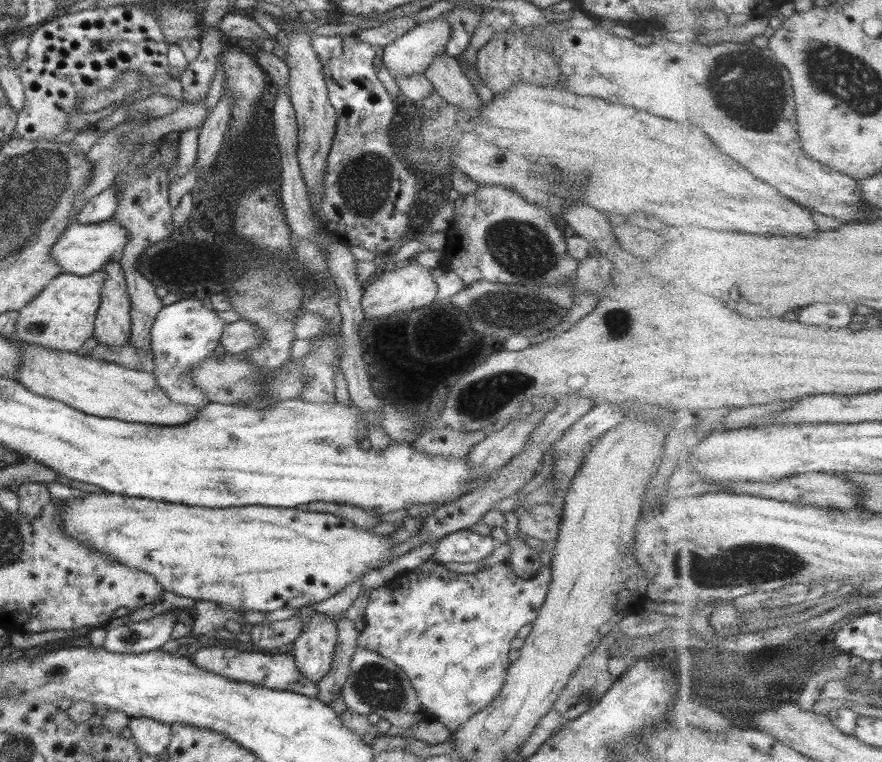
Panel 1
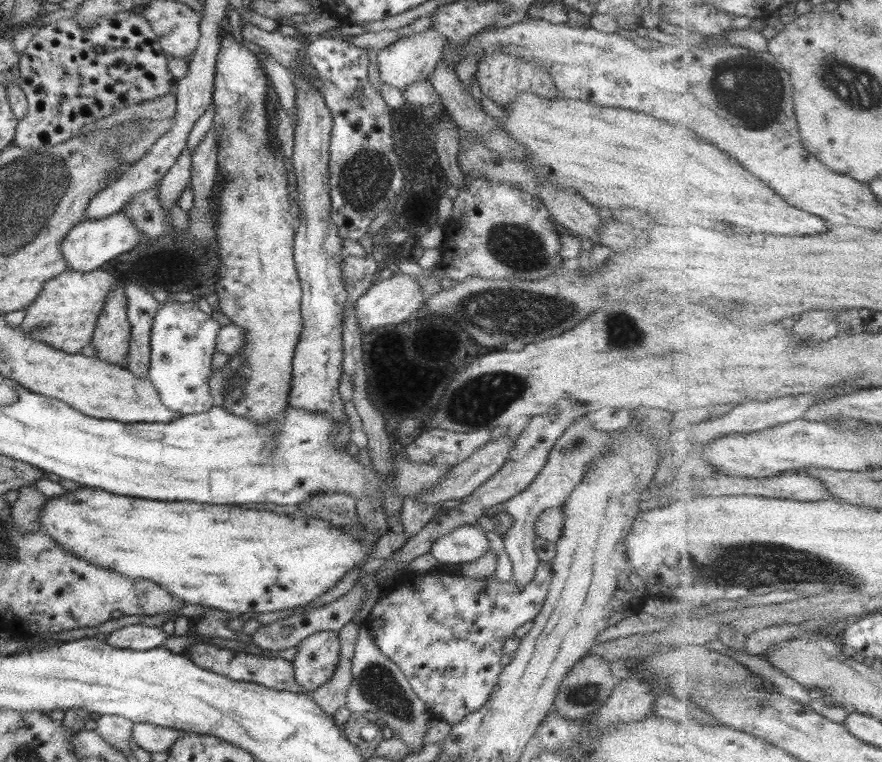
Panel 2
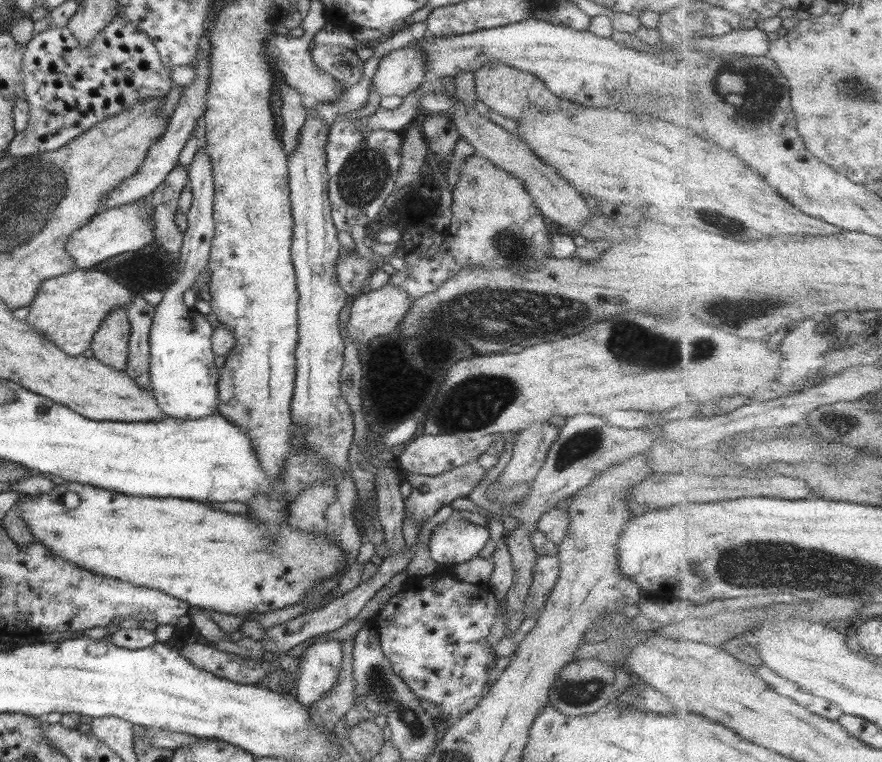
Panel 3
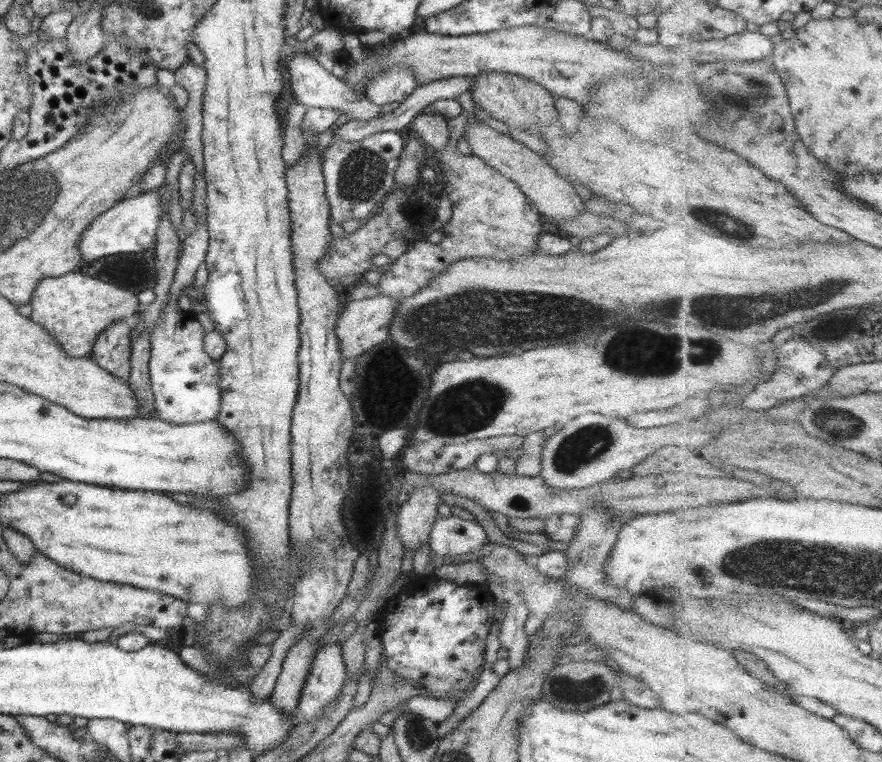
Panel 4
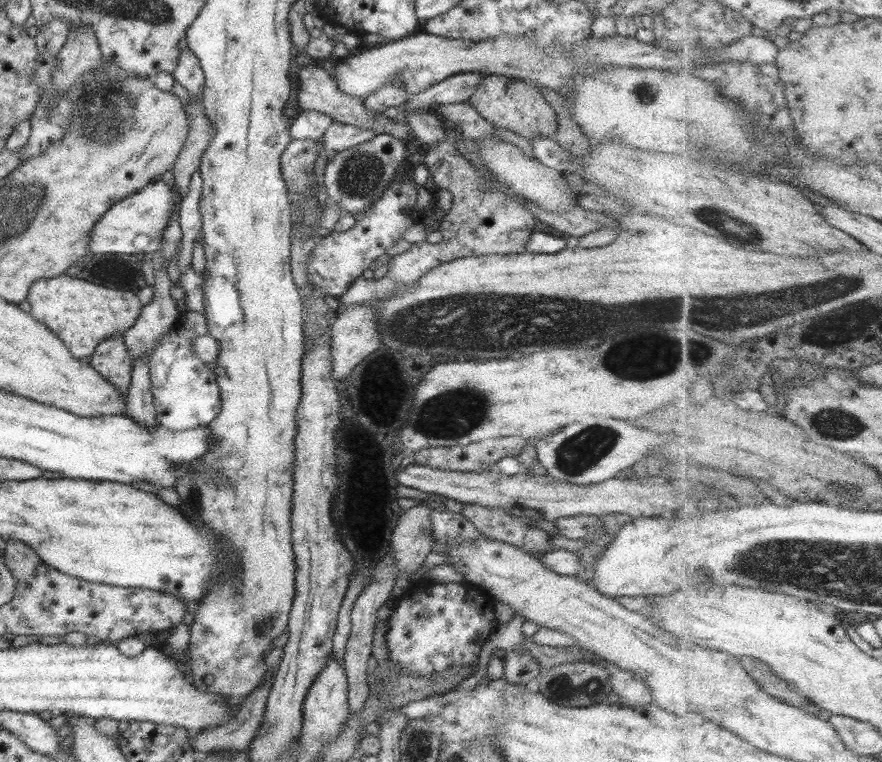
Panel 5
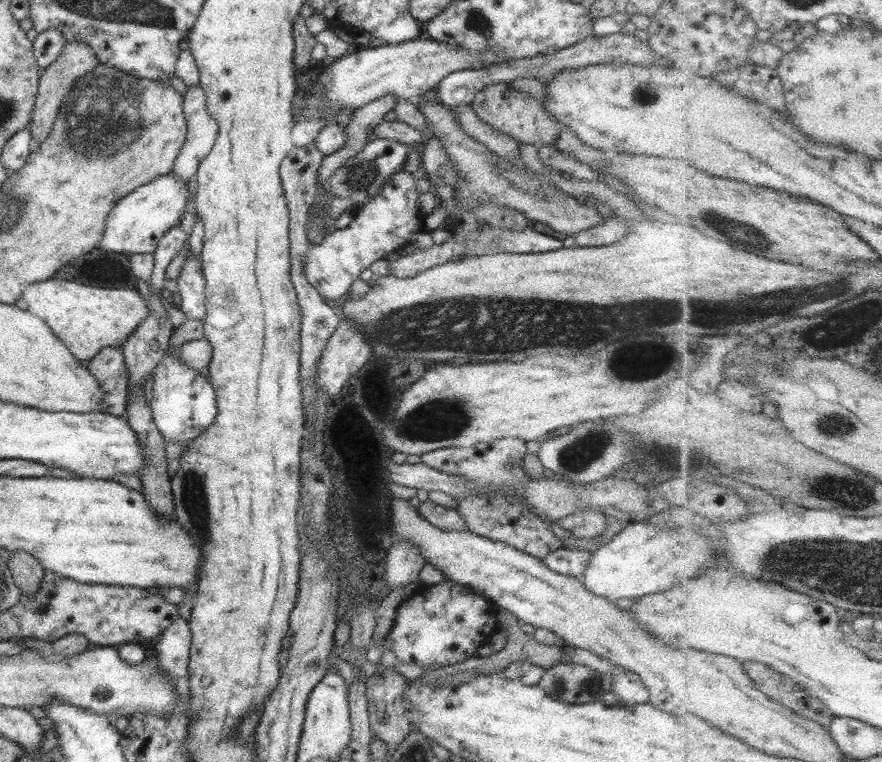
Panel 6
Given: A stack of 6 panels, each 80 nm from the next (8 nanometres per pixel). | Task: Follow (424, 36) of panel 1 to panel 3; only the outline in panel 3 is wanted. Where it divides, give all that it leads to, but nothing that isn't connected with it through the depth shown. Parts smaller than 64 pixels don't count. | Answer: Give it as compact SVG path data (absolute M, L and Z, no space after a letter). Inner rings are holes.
M411 42L403 49L395 50L379 59L371 84L373 90L383 96L399 96L403 98L412 93L423 83L424 69L423 51L417 42Z

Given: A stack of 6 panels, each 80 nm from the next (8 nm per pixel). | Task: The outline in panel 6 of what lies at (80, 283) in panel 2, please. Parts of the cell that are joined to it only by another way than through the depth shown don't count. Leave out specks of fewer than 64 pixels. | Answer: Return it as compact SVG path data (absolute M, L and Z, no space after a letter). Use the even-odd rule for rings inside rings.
M44 280L22 289L26 311L40 318L78 361L93 358L104 346L119 346L148 315L148 307L137 290L79 286L65 280Z

